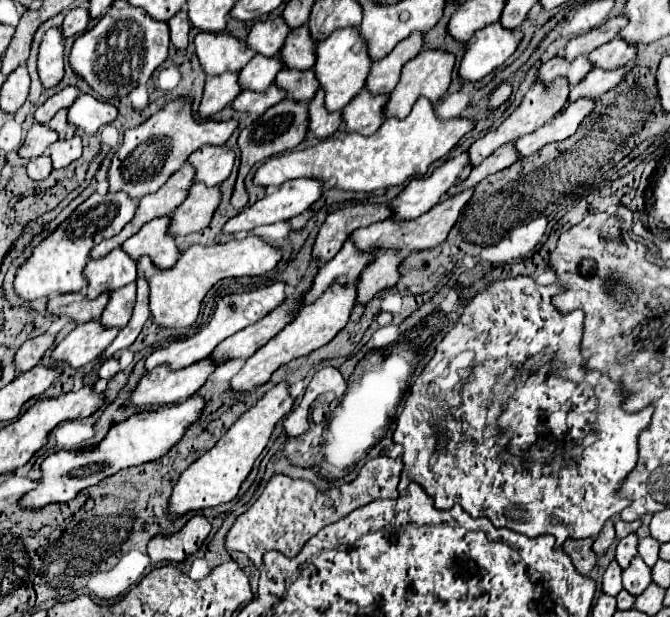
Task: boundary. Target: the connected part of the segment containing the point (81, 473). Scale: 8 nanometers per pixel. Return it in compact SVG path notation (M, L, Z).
M188 398L170 408L158 408L150 412L140 412L130 416L126 422L114 424L104 440L88 450L60 450L44 458L40 466L40 482L28 494L18 500L18 506L24 510L38 510L52 502L68 502L80 490L86 490L100 480L116 474L128 466L140 466L150 460L158 460L164 456L176 442L180 442L188 424L196 422L202 412L204 400L202 398Z

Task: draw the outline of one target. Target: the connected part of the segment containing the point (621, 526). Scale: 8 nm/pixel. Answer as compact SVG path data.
M616 520L616 522L614 522L614 526L616 526L616 536L618 536L618 538L624 538L624 536L628 536L630 532L636 532L636 530L640 528L640 524L642 524L642 520L634 520L634 522Z

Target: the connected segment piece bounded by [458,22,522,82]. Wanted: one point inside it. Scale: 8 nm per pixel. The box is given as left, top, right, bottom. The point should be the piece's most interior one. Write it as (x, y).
(491, 47)

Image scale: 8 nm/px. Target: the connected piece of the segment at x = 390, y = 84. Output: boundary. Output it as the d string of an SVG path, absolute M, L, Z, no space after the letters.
M420 32L410 34L406 40L396 44L396 48L388 56L372 64L364 88L372 92L372 96L392 92L394 86L398 84L402 66L408 60L412 60L420 52L420 48L422 48L422 34Z

